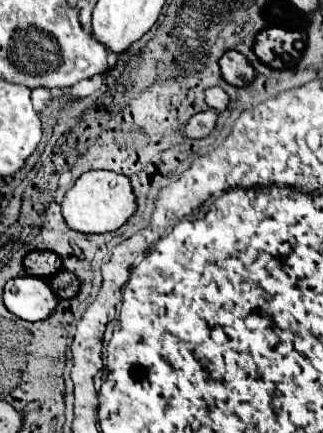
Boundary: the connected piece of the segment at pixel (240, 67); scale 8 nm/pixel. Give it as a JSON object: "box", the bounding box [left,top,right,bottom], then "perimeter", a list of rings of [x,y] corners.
{"box":[220,50,254,86],"perimeter":[[[228,50],[222,54],[220,72],[222,72],[222,78],[234,86],[246,86],[254,78],[254,68],[248,64],[246,56],[234,50]]]}

